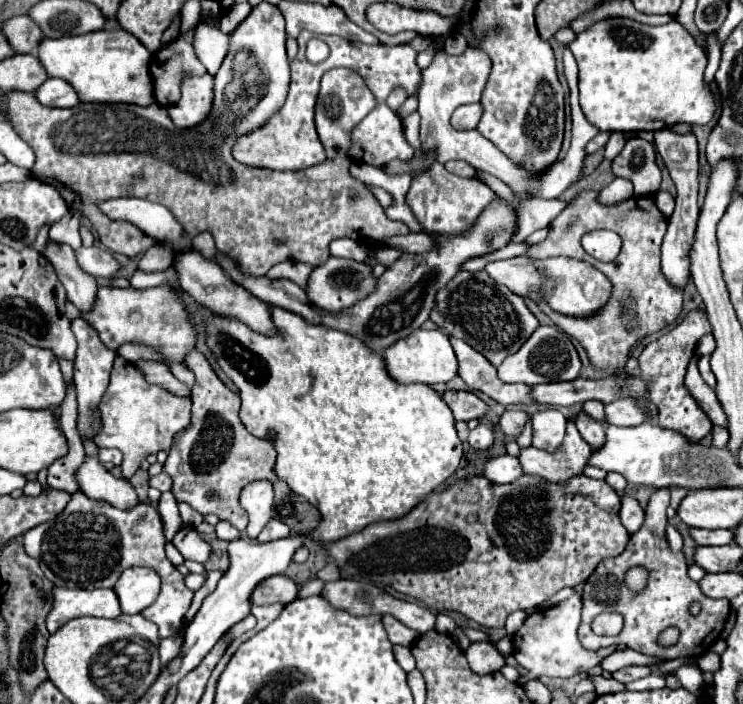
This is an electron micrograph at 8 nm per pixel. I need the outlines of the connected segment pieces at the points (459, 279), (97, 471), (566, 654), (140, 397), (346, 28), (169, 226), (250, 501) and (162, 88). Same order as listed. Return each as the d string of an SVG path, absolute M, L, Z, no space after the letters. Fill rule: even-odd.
M459 271L455 279L437 293L437 307L431 311L431 321L435 321L447 335L463 339L483 353L495 367L499 367L507 355L521 349L521 345L539 327L537 317L527 309L523 299L505 285L493 281L485 271Z
M85 457L83 465L75 471L75 481L79 485L79 491L85 493L85 497L109 501L115 507L129 509L137 503L137 495L129 481L121 481L113 477L97 457Z
M575 593L567 601L561 601L555 607L539 609L537 613L529 615L527 621L521 625L521 629L513 635L515 645L515 659L521 667L529 671L531 677L573 677L577 673L587 673L603 657L613 653L617 647L607 647L599 651L587 651L581 641L577 639L577 629L581 623L581 595Z
M123 357L115 359L113 371L111 371L111 383L99 403L101 411L101 423L103 431L95 437L95 444L99 448L115 447L123 453L121 463L121 477L131 479L135 471L139 469L139 463L161 449L169 451L173 435L185 425L189 425L191 419L191 399L175 397L161 387L149 385L143 375L137 371L137 367Z
M281 1L279 9L285 17L285 31L297 39L301 31L339 35L349 41L361 41L369 45L381 45L371 33L357 27L339 7L323 7L317 3L289 3Z
M109 199L101 203L99 209L113 220L135 223L147 235L157 237L157 241L167 241L175 251L191 247L189 239L181 239L183 229L177 219L159 203L151 203L147 199Z
M253 481L241 491L241 507L249 513L249 525L245 529L249 539L257 538L259 531L271 519L271 499L273 487L269 481Z
M193 28L180 35L171 45L165 45L151 57L150 71L153 79L153 93L159 105L175 105L181 99L181 81L187 75L205 75L207 69L194 54ZM163 95L163 99L161 99Z

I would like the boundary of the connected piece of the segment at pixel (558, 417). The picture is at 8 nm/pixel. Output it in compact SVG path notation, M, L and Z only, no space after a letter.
M557 409L539 411L533 415L533 447L555 451L565 435L567 419Z

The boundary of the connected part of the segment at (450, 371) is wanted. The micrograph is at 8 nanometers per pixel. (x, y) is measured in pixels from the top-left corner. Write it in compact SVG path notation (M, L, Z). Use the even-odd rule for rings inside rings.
M439 329L413 331L409 337L387 347L383 353L383 361L389 377L393 377L393 381L403 385L405 383L427 383L427 385L447 383L457 375L457 357L453 353L449 337Z

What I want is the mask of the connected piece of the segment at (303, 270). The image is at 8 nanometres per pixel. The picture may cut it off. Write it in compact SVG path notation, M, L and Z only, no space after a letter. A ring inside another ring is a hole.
M285 261L285 263L277 263L277 265L273 265L273 267L269 269L267 277L289 277L289 279L293 279L295 283L299 283L301 287L305 287L311 269L313 269L313 267L307 265L307 263Z

